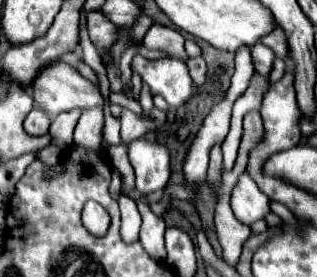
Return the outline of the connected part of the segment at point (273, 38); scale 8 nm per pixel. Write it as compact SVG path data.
M275 28L275 30L273 30L269 36L265 36L261 42L263 42L263 44L267 44L267 46L275 52L275 56L277 56L277 58L283 58L283 60L287 60L287 58L289 58L287 36L285 36L285 32L283 32L281 28Z

